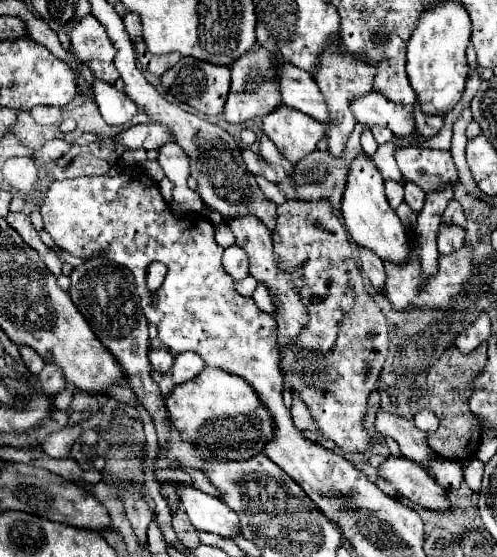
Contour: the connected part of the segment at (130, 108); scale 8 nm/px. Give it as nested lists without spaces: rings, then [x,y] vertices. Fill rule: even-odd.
[[[79,63],[79,69],[81,73],[85,75],[85,79],[89,83],[93,83],[93,89],[95,89],[95,103],[103,115],[103,119],[109,123],[109,125],[123,125],[127,123],[133,115],[137,115],[139,111],[143,111],[141,107],[137,107],[137,103],[133,103],[125,93],[117,91],[115,87],[109,87],[107,83],[101,83],[99,79],[93,77],[93,73],[83,65]]]

